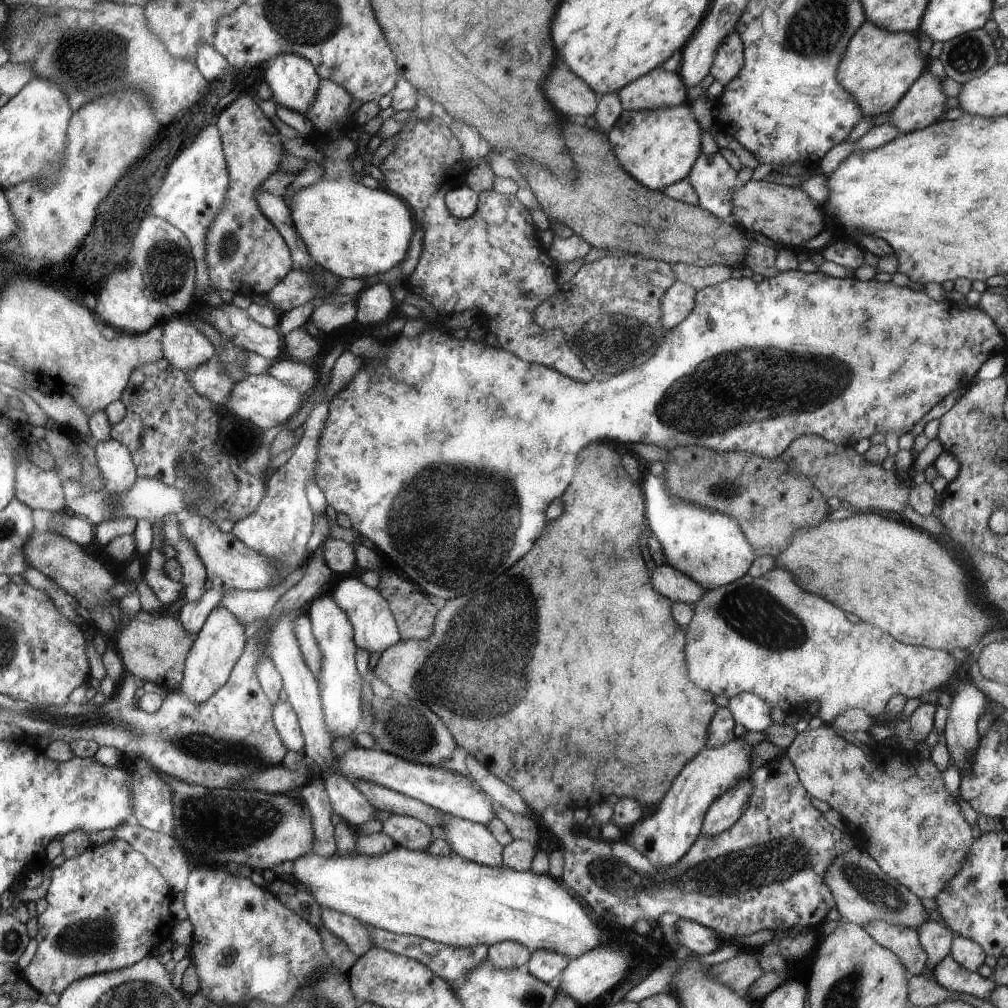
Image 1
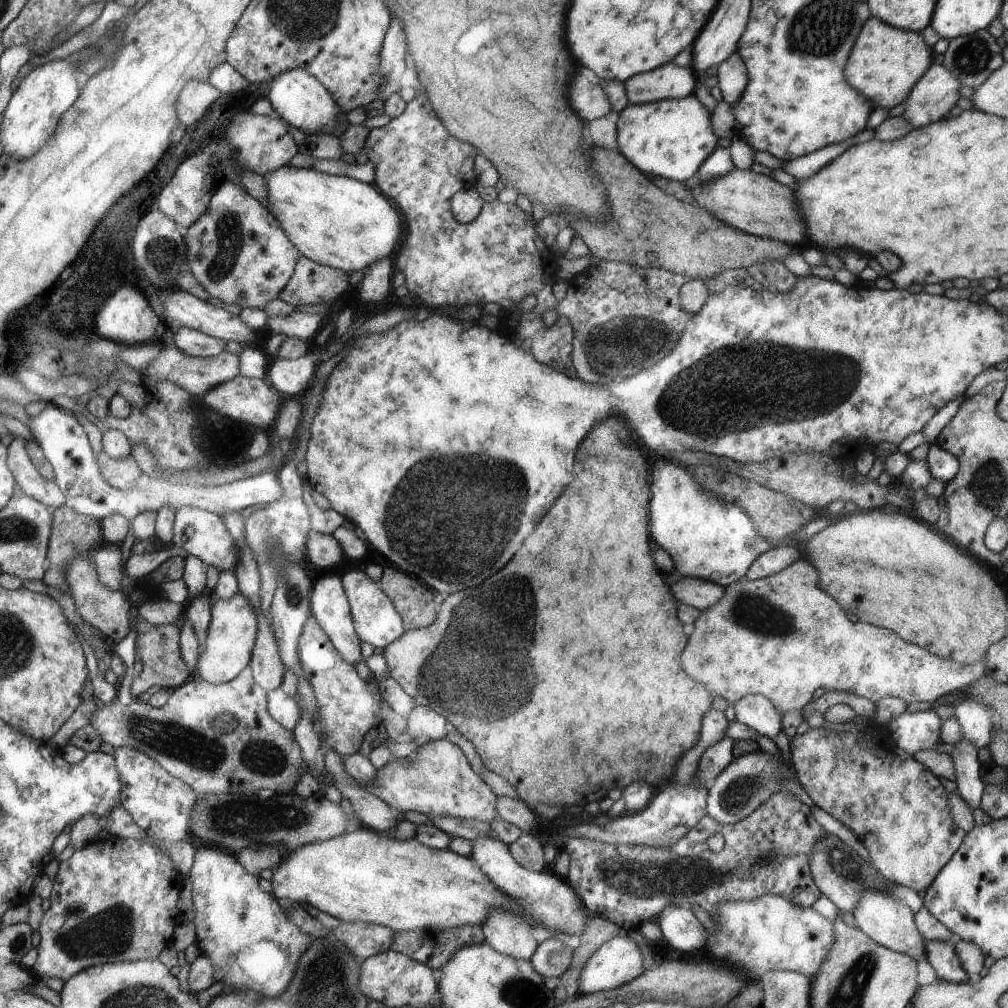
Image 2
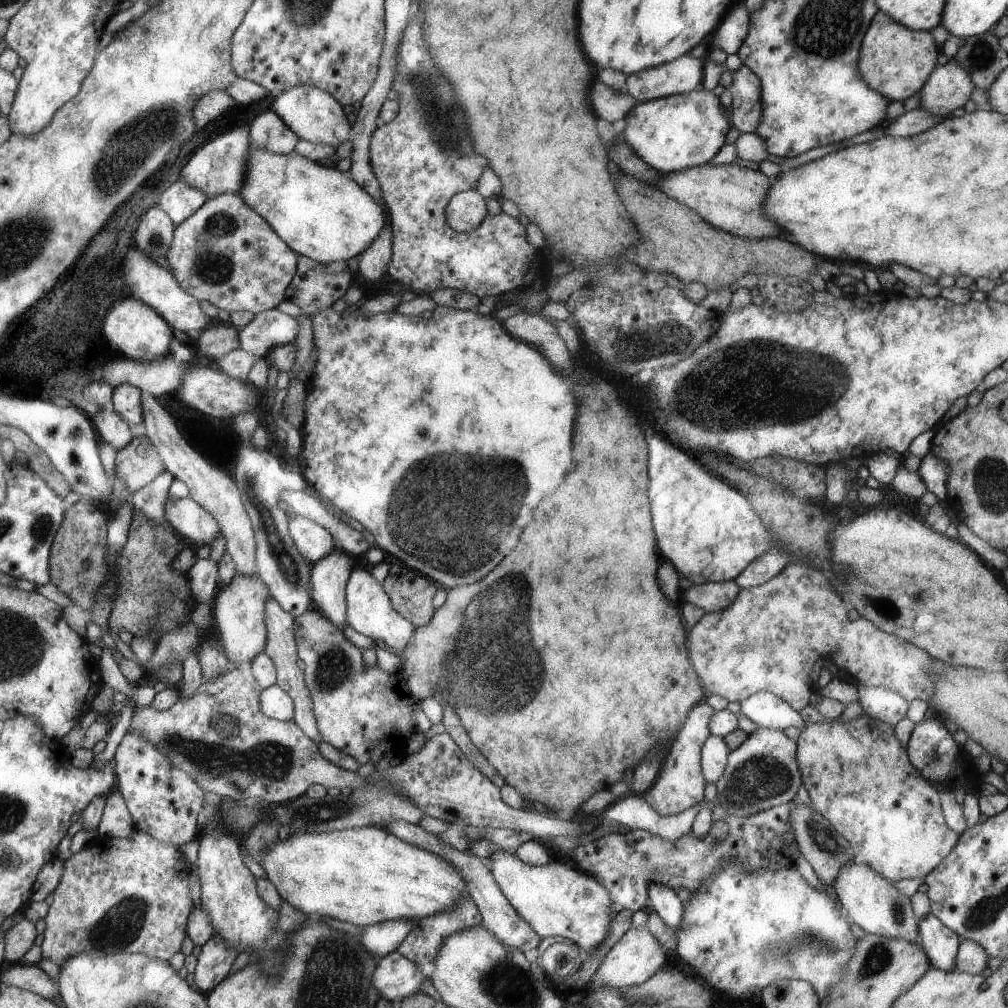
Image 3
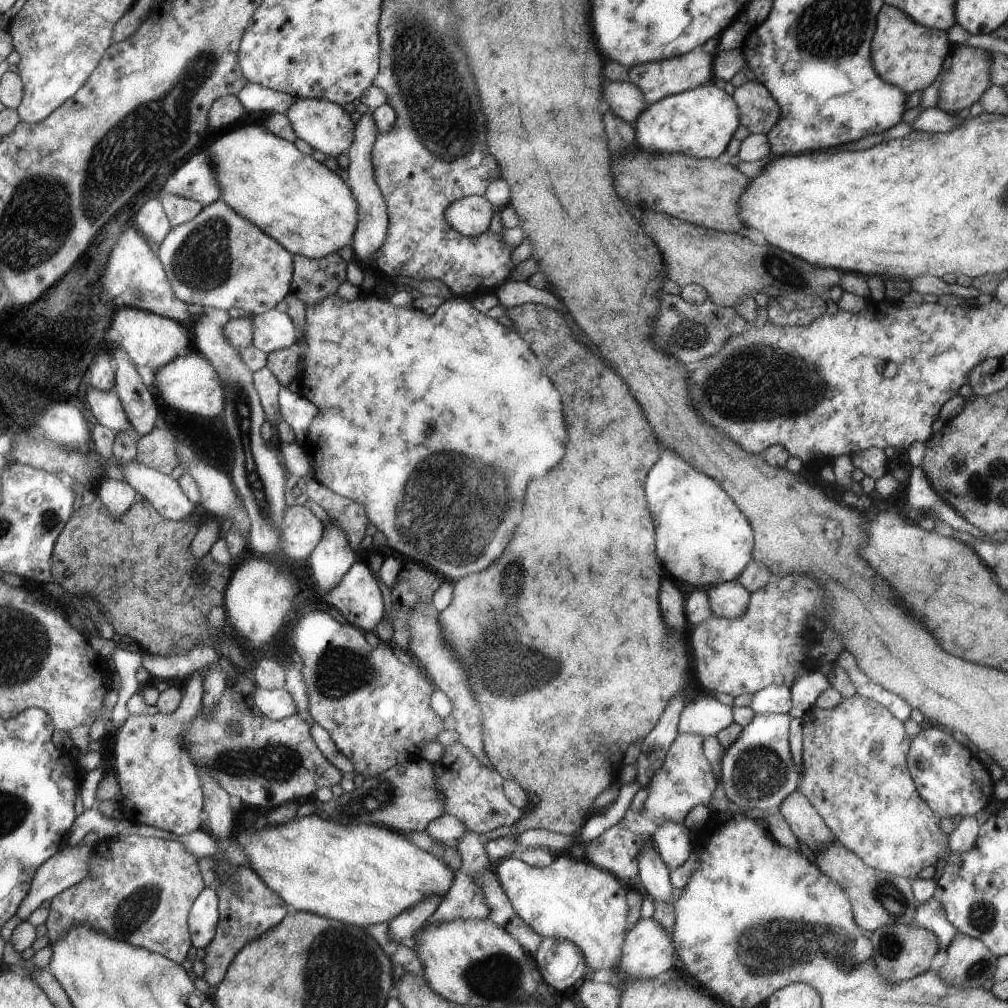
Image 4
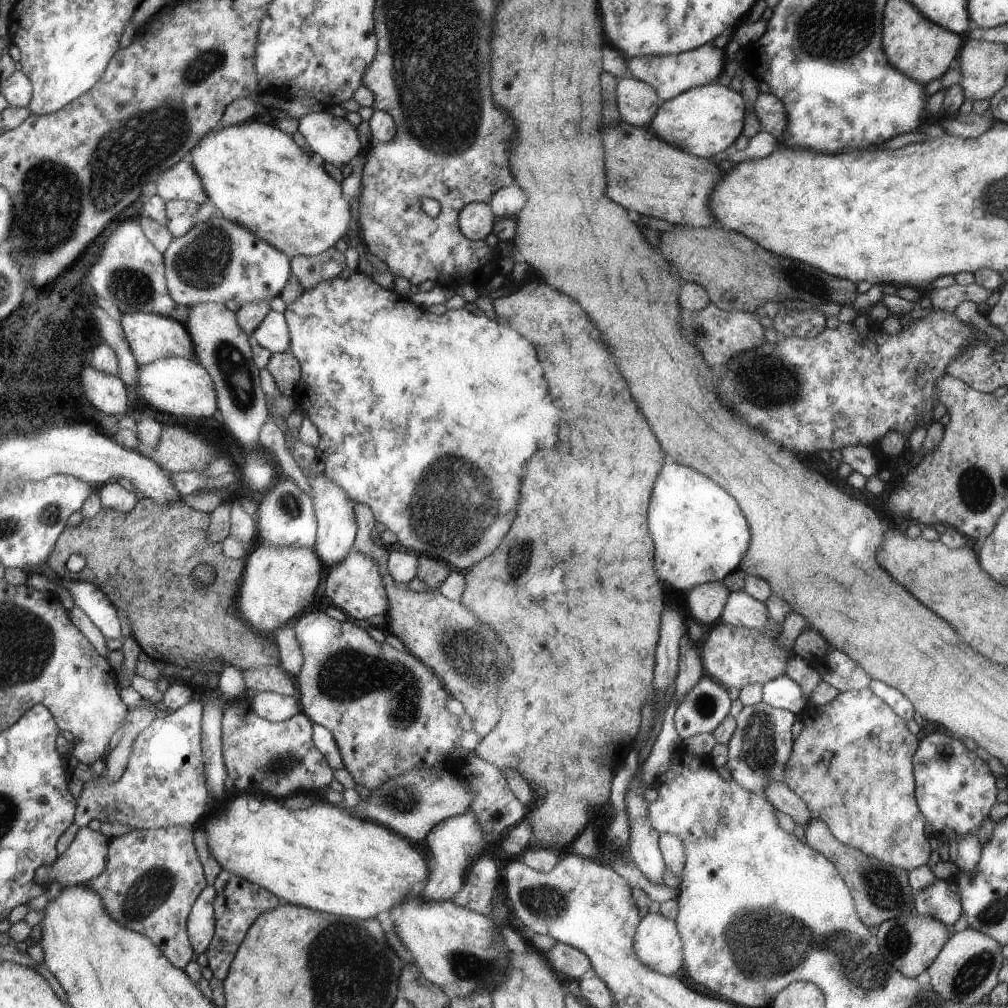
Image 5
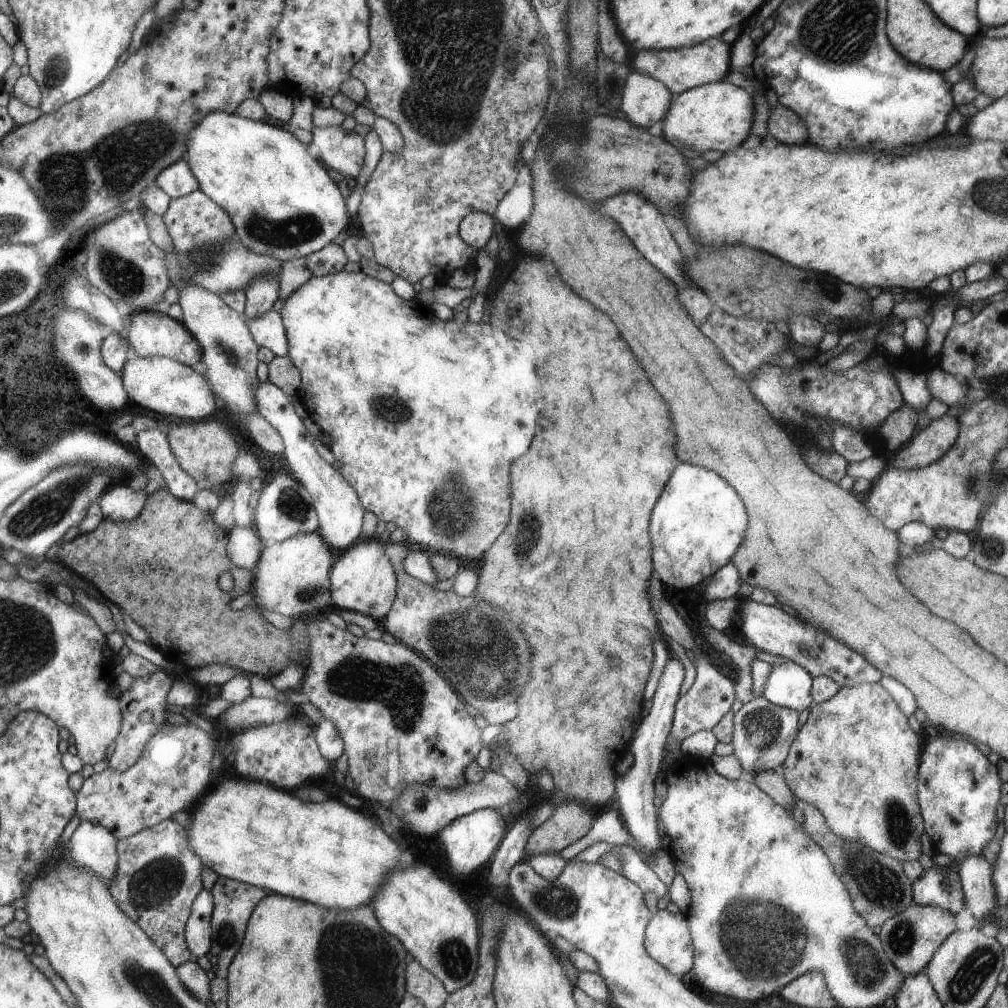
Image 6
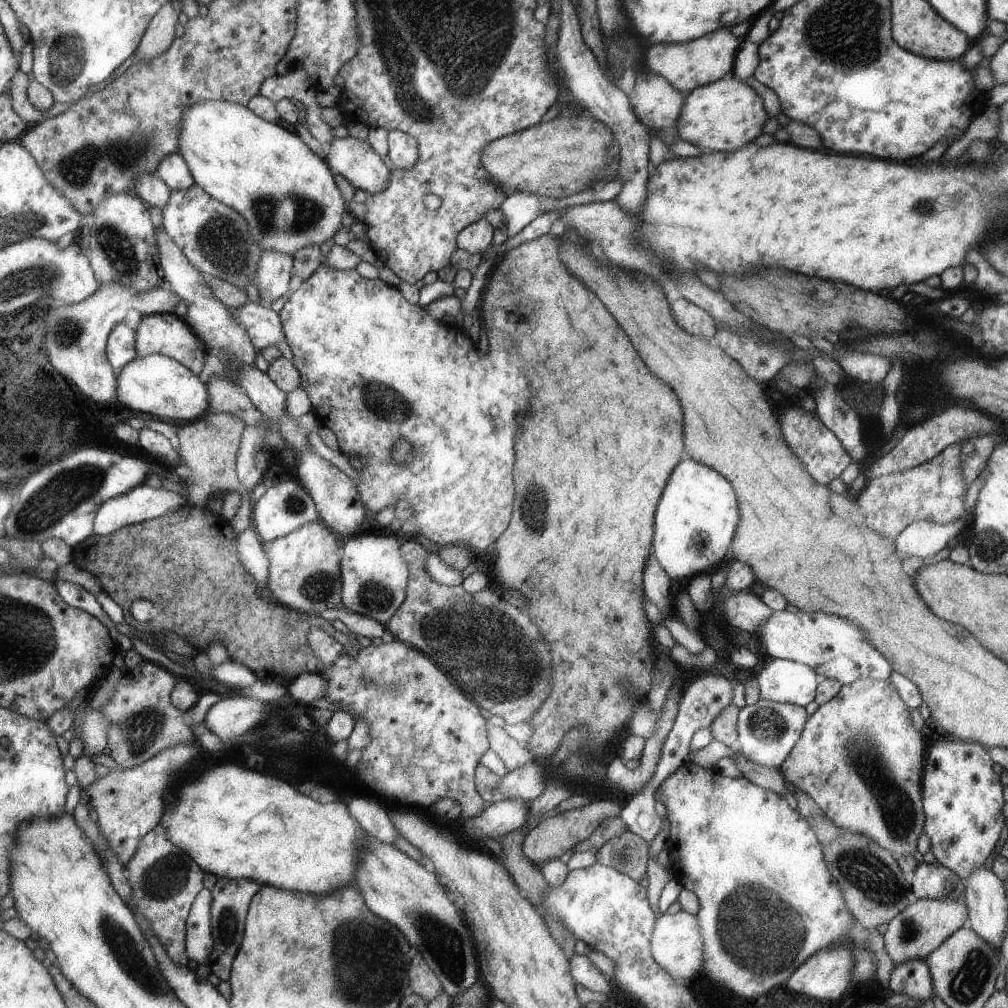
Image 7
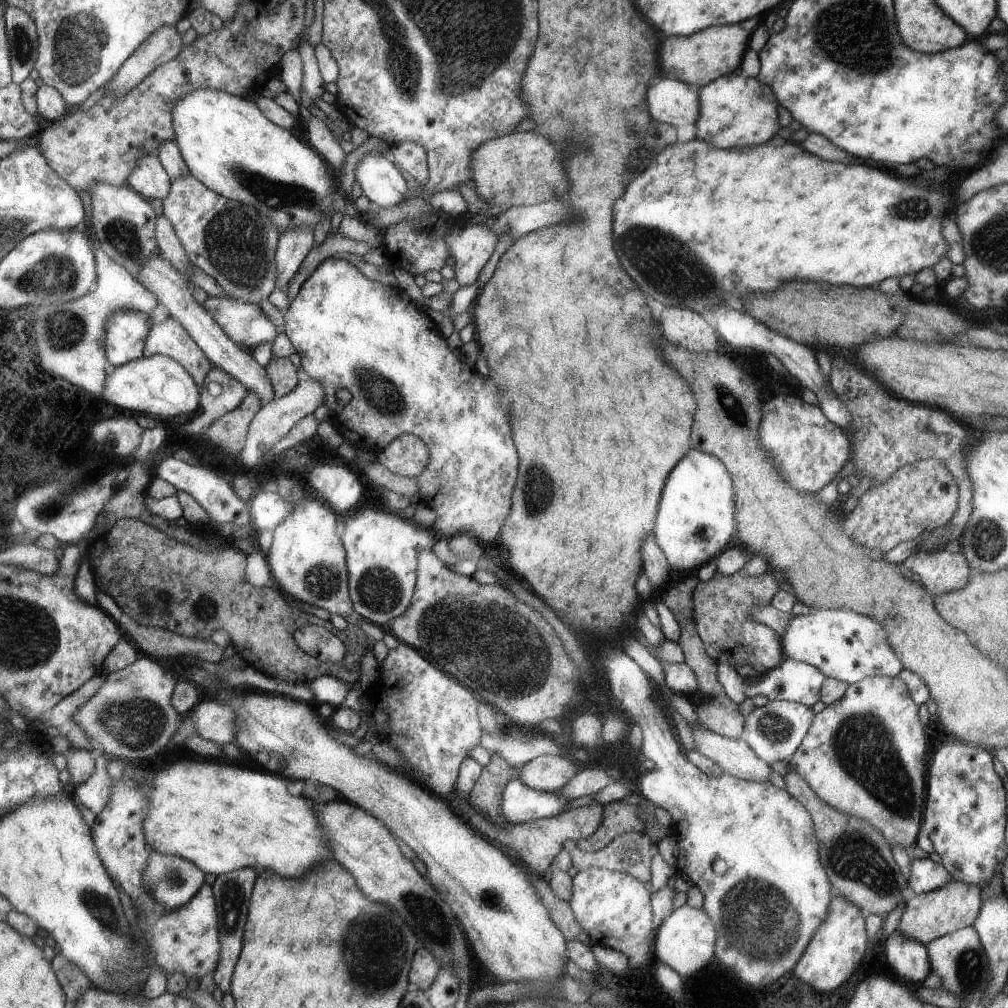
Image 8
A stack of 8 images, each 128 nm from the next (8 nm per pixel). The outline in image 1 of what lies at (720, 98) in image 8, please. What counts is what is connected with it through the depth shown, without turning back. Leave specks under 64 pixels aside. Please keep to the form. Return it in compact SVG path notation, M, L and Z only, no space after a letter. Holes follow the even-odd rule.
M690 104L672 108L622 111L620 118L607 132L616 160L646 188L664 190L691 174L700 154L700 126L696 118L690 118Z

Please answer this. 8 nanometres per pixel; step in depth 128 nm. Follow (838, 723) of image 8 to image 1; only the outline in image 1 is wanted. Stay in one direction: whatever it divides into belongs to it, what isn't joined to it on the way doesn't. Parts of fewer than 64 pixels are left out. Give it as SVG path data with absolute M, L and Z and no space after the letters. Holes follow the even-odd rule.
M823 724L816 729L807 728L805 731L798 733L786 749L786 754L798 770L799 779L802 781L804 788L808 789L808 794L812 796L812 798L818 798L818 800L826 802L830 808L836 810L845 817L846 820L850 820L850 824L852 824L854 828L858 828L858 834L854 836L854 840L860 844L858 848L867 852L878 863L878 866L880 866L886 876L906 886L906 888L918 896L919 899L936 898L936 896L951 883L951 880L955 878L956 872L960 872L960 868L964 866L964 860L968 858L970 846L972 846L972 842L975 838L974 834L972 834L971 825L964 819L964 816L962 816L958 802L954 802L954 798L948 794L948 790L946 790L944 782L942 782L942 776L940 776L938 768L934 766L933 762L930 762L930 759L921 757L919 753L914 750L901 748L900 745L893 744L887 747L882 747L881 743L878 743L878 745L878 748L873 752L872 756L866 756L858 746L846 742L846 740L844 740L842 736L838 736L832 728L827 728Z

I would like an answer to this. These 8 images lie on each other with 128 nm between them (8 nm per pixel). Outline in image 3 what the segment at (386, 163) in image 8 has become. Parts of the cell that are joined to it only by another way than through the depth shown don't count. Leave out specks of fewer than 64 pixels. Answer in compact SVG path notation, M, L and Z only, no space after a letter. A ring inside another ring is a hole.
M306 84L288 88L280 96L274 97L271 107L291 127L292 132L306 142L337 148L351 140L351 125L347 115L344 114L343 105L331 93L324 92L323 89L306 86Z

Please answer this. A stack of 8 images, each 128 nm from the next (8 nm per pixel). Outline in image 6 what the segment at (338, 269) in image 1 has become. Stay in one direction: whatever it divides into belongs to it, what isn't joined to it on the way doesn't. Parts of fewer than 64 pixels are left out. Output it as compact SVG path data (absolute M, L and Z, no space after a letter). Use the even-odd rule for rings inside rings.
M216 110L214 112L208 112L208 114L195 125L191 131L190 138L187 140L187 151L184 152L183 159L190 167L194 178L198 181L199 189L202 192L207 193L209 197L216 204L219 204L222 208L226 209L231 214L232 221L235 222L236 237L242 242L244 248L248 248L250 252L261 254L262 256L271 256L276 260L288 261L296 258L305 258L321 248L330 244L350 222L348 214L346 214L346 204L344 204L344 198L338 190L338 186L332 182L332 178L326 174L326 168L316 162L314 158L310 158L306 146L302 142L298 142L290 131L284 130L284 128L278 128L278 126L272 126L265 121L248 120L247 117L240 116L236 112L220 112Z

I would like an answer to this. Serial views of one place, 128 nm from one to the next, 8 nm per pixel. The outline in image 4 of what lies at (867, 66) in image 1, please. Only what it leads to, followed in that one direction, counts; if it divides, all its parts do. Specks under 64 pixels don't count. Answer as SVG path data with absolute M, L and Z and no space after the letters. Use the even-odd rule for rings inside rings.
M885 3L879 12L871 50L880 77L910 95L918 90L924 91L940 76L942 62L950 52L950 42L946 38L946 31L926 28L912 20L903 9Z

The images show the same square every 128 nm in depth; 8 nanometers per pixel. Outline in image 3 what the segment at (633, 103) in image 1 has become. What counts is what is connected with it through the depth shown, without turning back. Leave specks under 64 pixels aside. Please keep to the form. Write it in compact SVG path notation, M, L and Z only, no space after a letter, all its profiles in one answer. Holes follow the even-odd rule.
M681 56L628 75L626 90L640 103L696 91L702 88L704 63L702 58Z

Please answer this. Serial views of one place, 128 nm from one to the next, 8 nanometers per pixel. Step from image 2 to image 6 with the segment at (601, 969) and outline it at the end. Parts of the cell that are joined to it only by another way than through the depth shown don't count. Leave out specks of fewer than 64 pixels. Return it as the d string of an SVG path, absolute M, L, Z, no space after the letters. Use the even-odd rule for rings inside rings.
M658 910L646 932L647 952L668 972L682 976L695 966L695 944L684 913Z

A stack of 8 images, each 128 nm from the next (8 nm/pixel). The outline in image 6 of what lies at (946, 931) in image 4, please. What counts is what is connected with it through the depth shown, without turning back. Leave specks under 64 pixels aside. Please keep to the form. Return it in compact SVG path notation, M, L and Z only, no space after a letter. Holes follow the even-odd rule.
M931 867L914 882L916 904L958 913L965 908L958 872L948 867Z

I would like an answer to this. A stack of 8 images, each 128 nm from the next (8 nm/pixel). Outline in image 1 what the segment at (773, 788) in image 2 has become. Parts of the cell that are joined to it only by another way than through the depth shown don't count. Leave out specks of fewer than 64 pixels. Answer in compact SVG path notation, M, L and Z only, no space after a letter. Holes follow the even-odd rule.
M742 776L736 786L720 794L719 798L708 808L706 817L703 819L702 835L716 836L734 826L746 810L750 792L752 792L750 776Z

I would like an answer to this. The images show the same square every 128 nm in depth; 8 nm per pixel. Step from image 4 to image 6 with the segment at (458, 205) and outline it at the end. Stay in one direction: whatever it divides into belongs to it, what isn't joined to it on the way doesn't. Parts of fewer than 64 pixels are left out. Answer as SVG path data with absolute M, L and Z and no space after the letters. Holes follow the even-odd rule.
M472 212L459 224L459 236L478 250L488 246L494 234L494 218L482 212Z

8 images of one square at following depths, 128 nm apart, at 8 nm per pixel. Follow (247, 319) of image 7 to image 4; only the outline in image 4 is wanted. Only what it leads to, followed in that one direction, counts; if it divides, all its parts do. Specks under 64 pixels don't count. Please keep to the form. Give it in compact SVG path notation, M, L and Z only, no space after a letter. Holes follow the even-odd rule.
M277 309L255 315L255 334L253 345L269 355L271 352L293 348L298 337L297 328L287 313Z

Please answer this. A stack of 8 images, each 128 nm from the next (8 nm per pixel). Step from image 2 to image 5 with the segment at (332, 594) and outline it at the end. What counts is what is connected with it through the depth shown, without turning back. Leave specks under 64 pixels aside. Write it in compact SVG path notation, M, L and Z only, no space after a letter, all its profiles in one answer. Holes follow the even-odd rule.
M324 472L308 478L311 493L310 496L315 503L315 512L318 514L318 538L315 542L315 550L323 560L324 568L334 568L340 564L353 550L354 540L356 540L356 518L354 516L354 506L346 492L338 486L334 480L330 480Z

